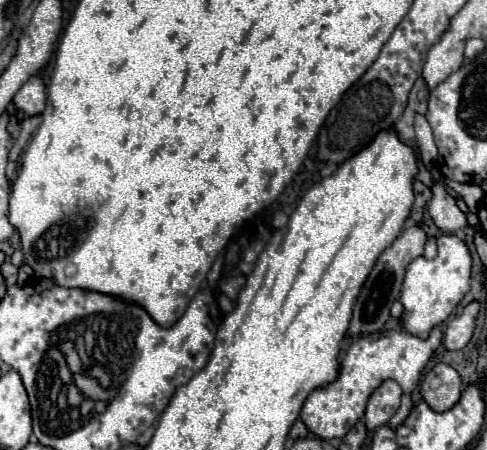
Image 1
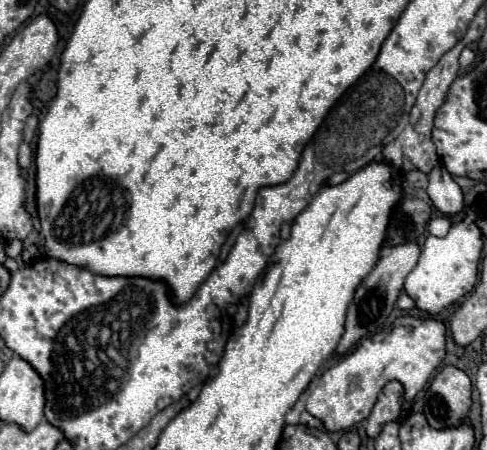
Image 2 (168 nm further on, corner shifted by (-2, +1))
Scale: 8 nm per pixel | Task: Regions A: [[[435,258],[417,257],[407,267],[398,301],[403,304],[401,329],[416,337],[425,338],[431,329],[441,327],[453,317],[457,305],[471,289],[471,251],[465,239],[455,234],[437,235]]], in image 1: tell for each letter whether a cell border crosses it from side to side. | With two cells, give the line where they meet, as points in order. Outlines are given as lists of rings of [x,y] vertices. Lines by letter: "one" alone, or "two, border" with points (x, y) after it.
A: one

